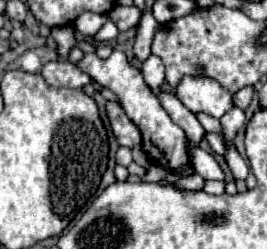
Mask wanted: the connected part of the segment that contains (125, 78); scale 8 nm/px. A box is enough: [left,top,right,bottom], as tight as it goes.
[78,50,196,176]

